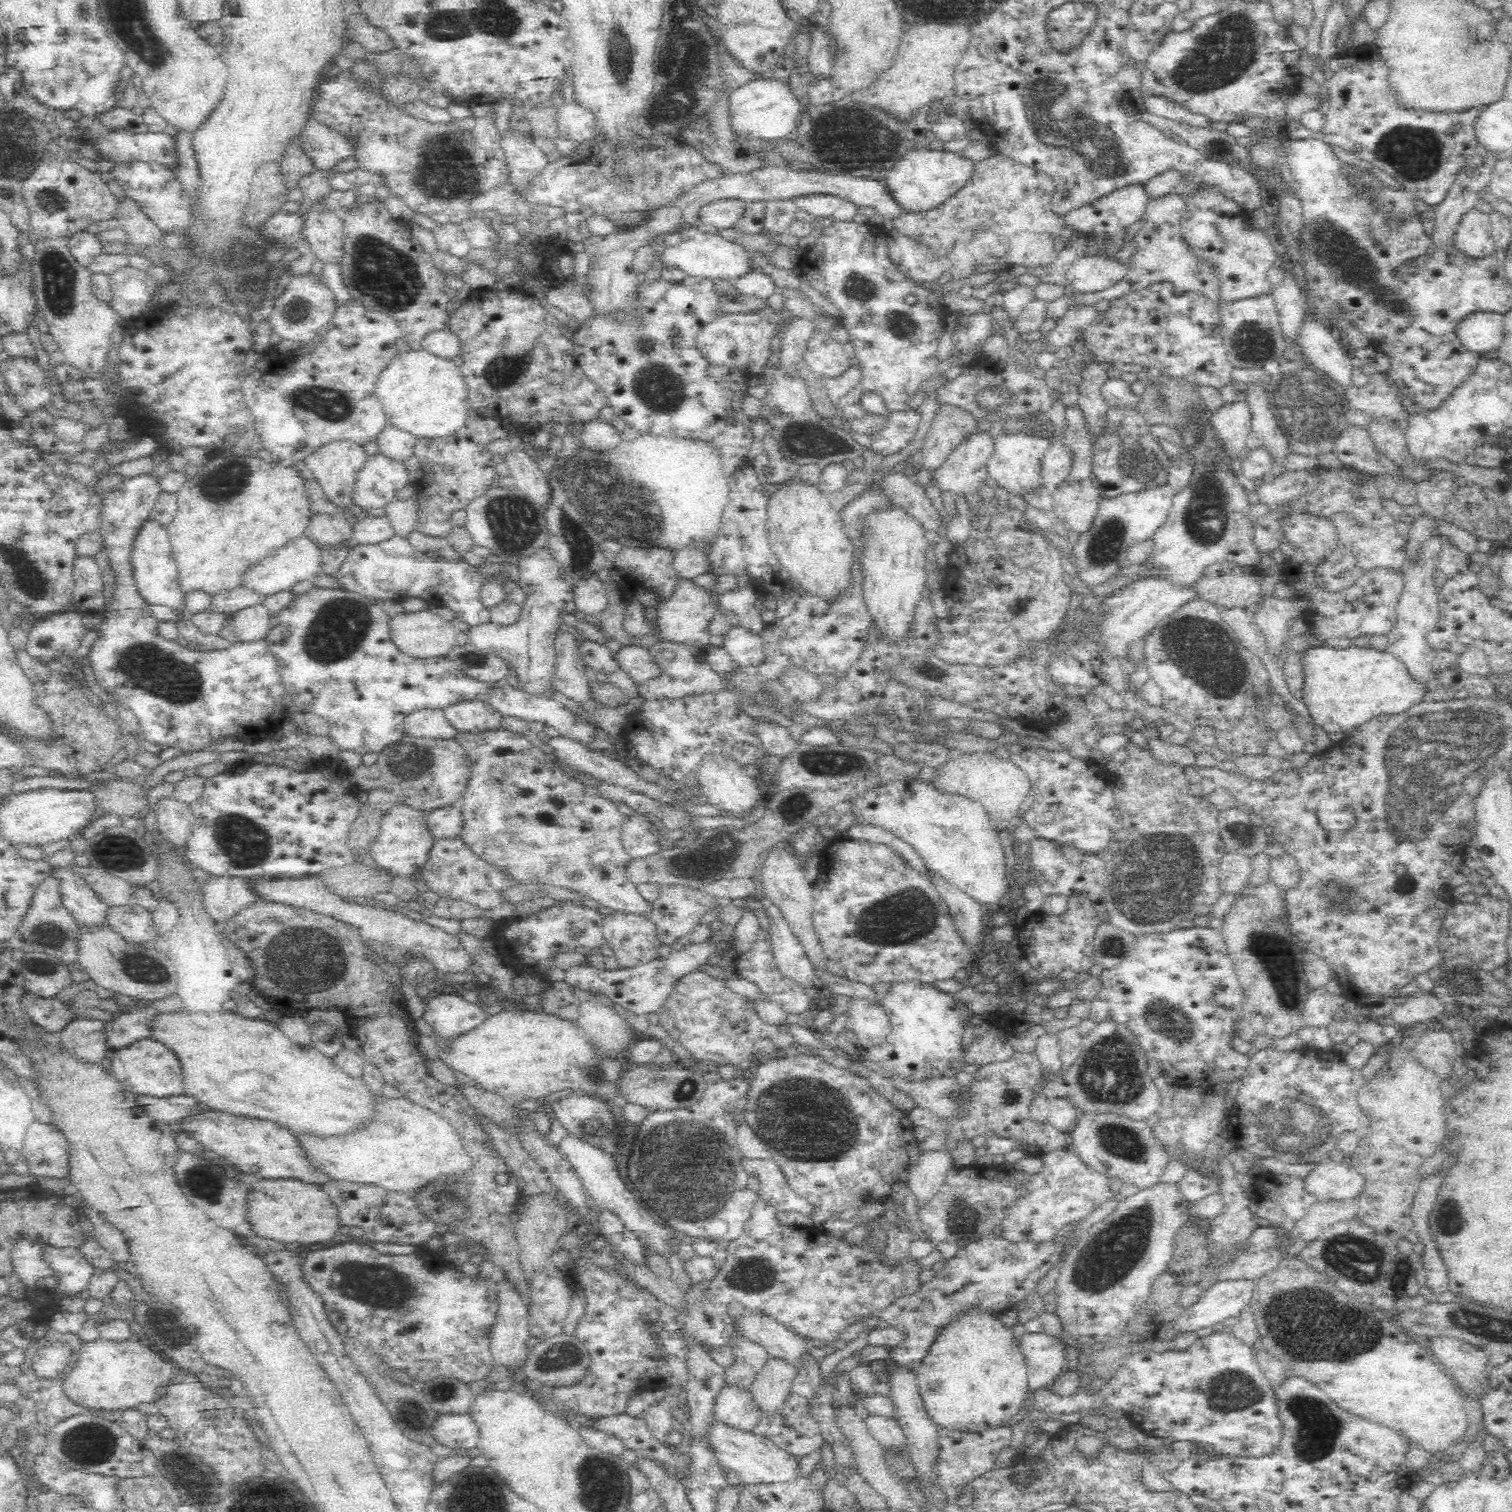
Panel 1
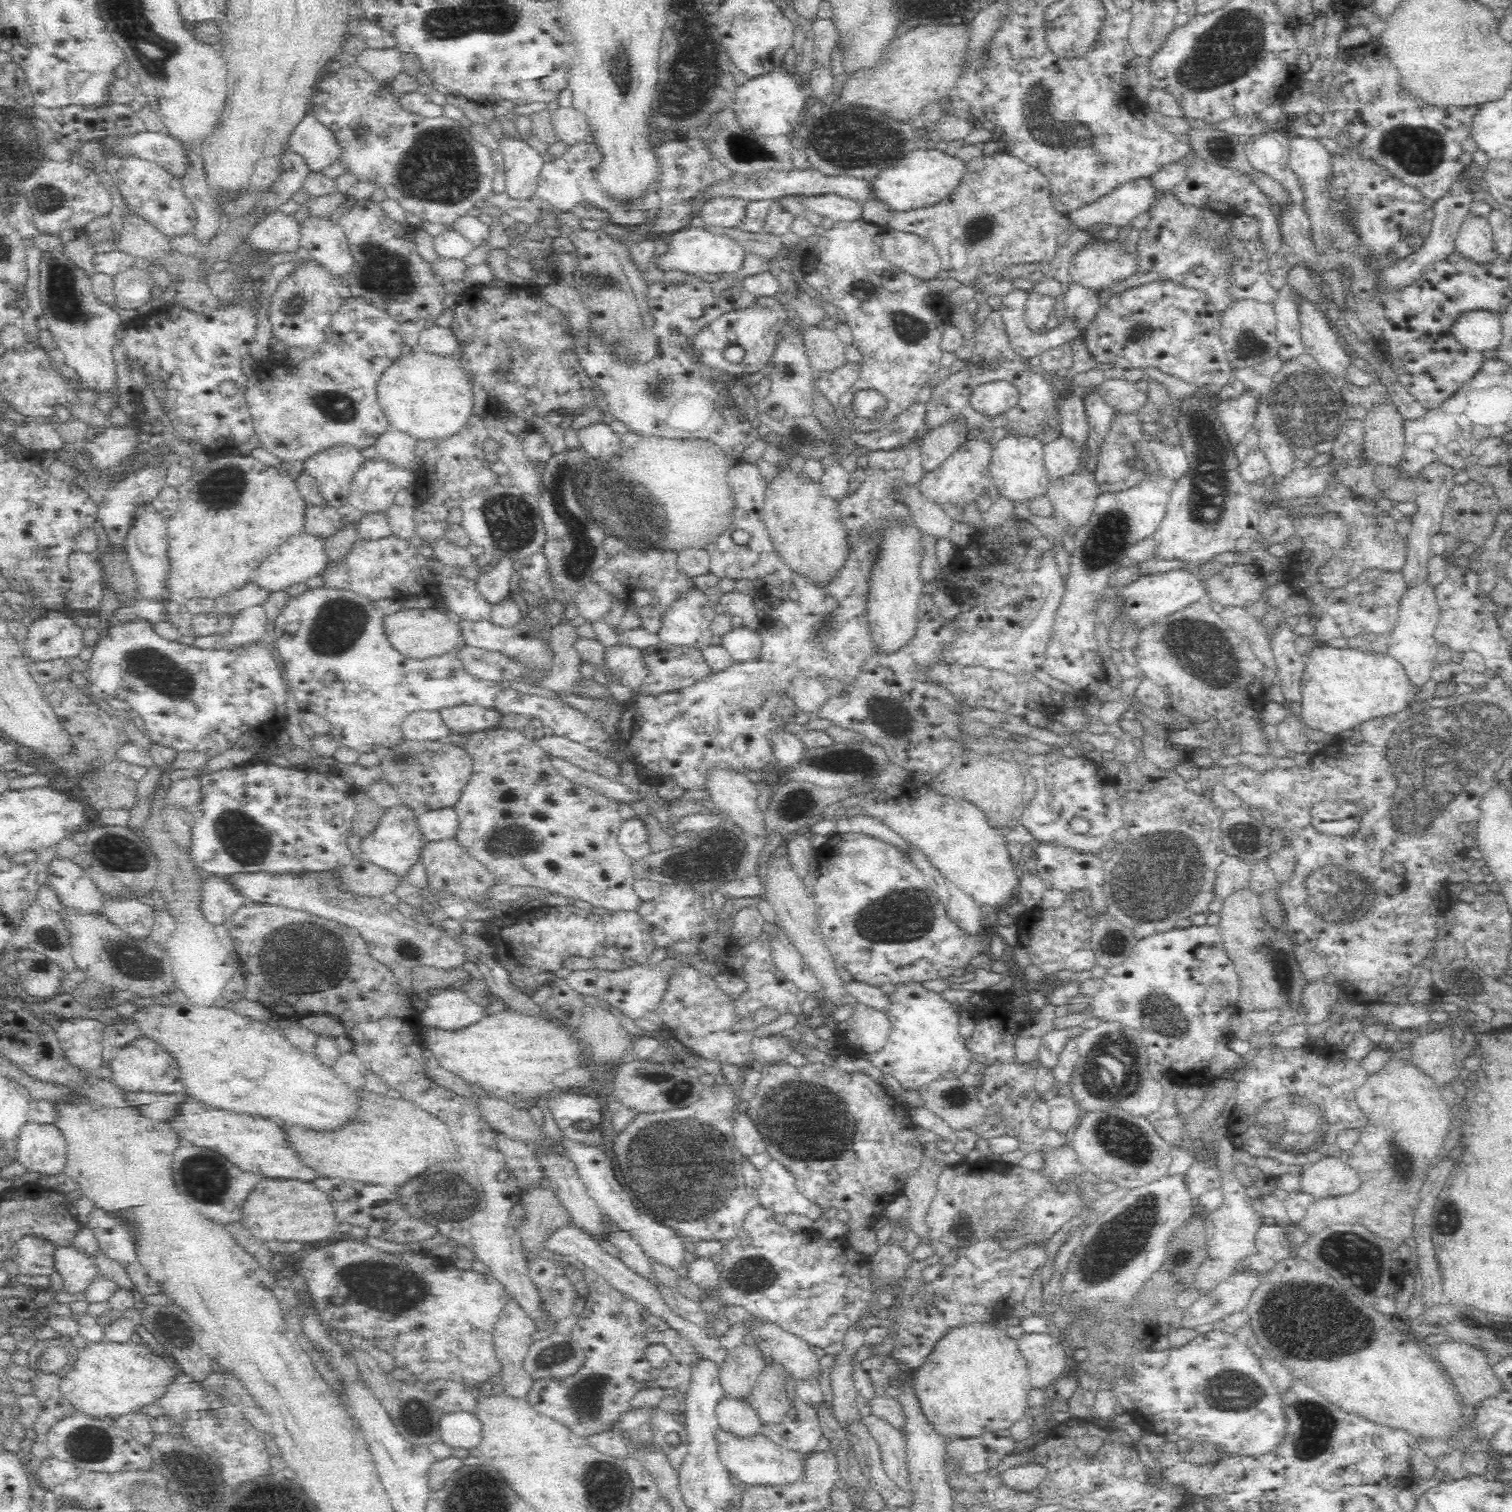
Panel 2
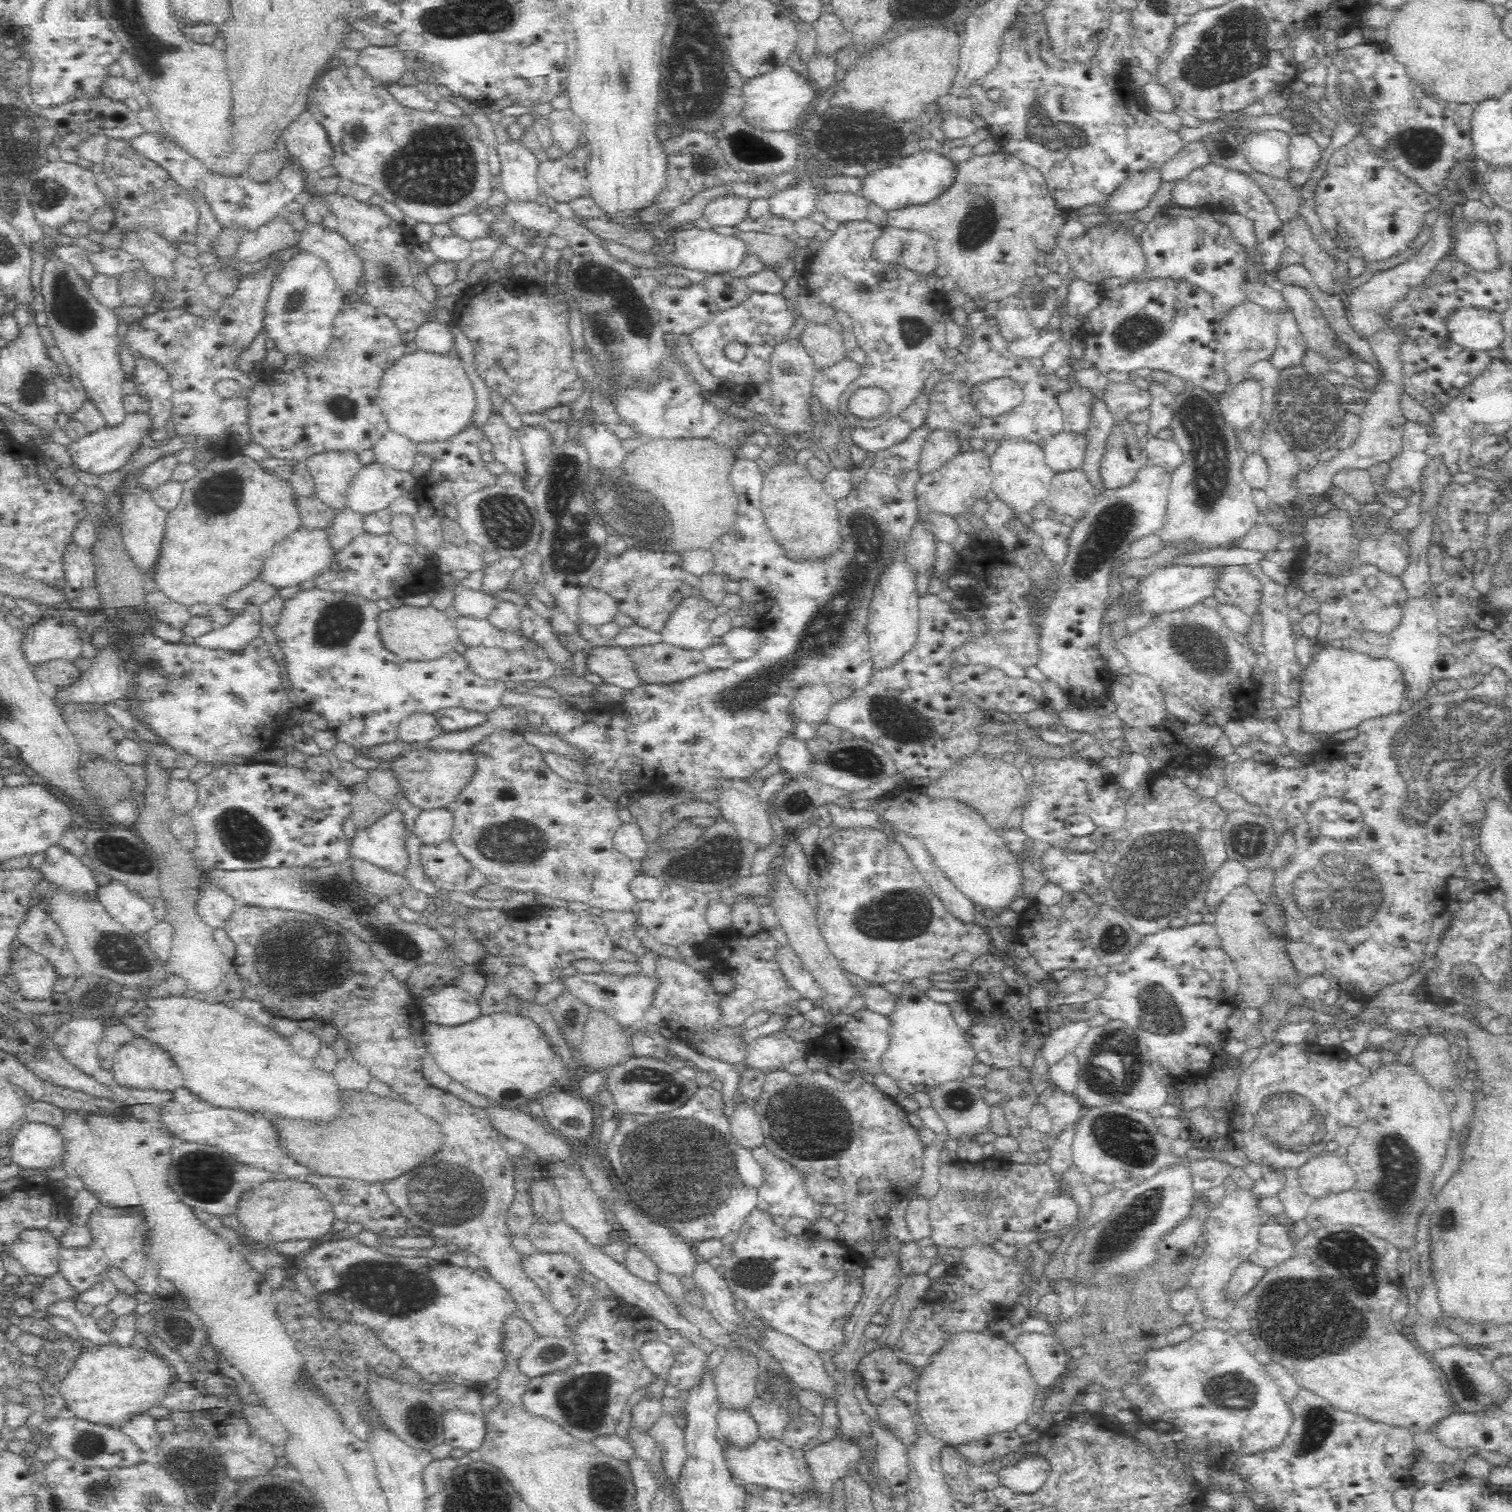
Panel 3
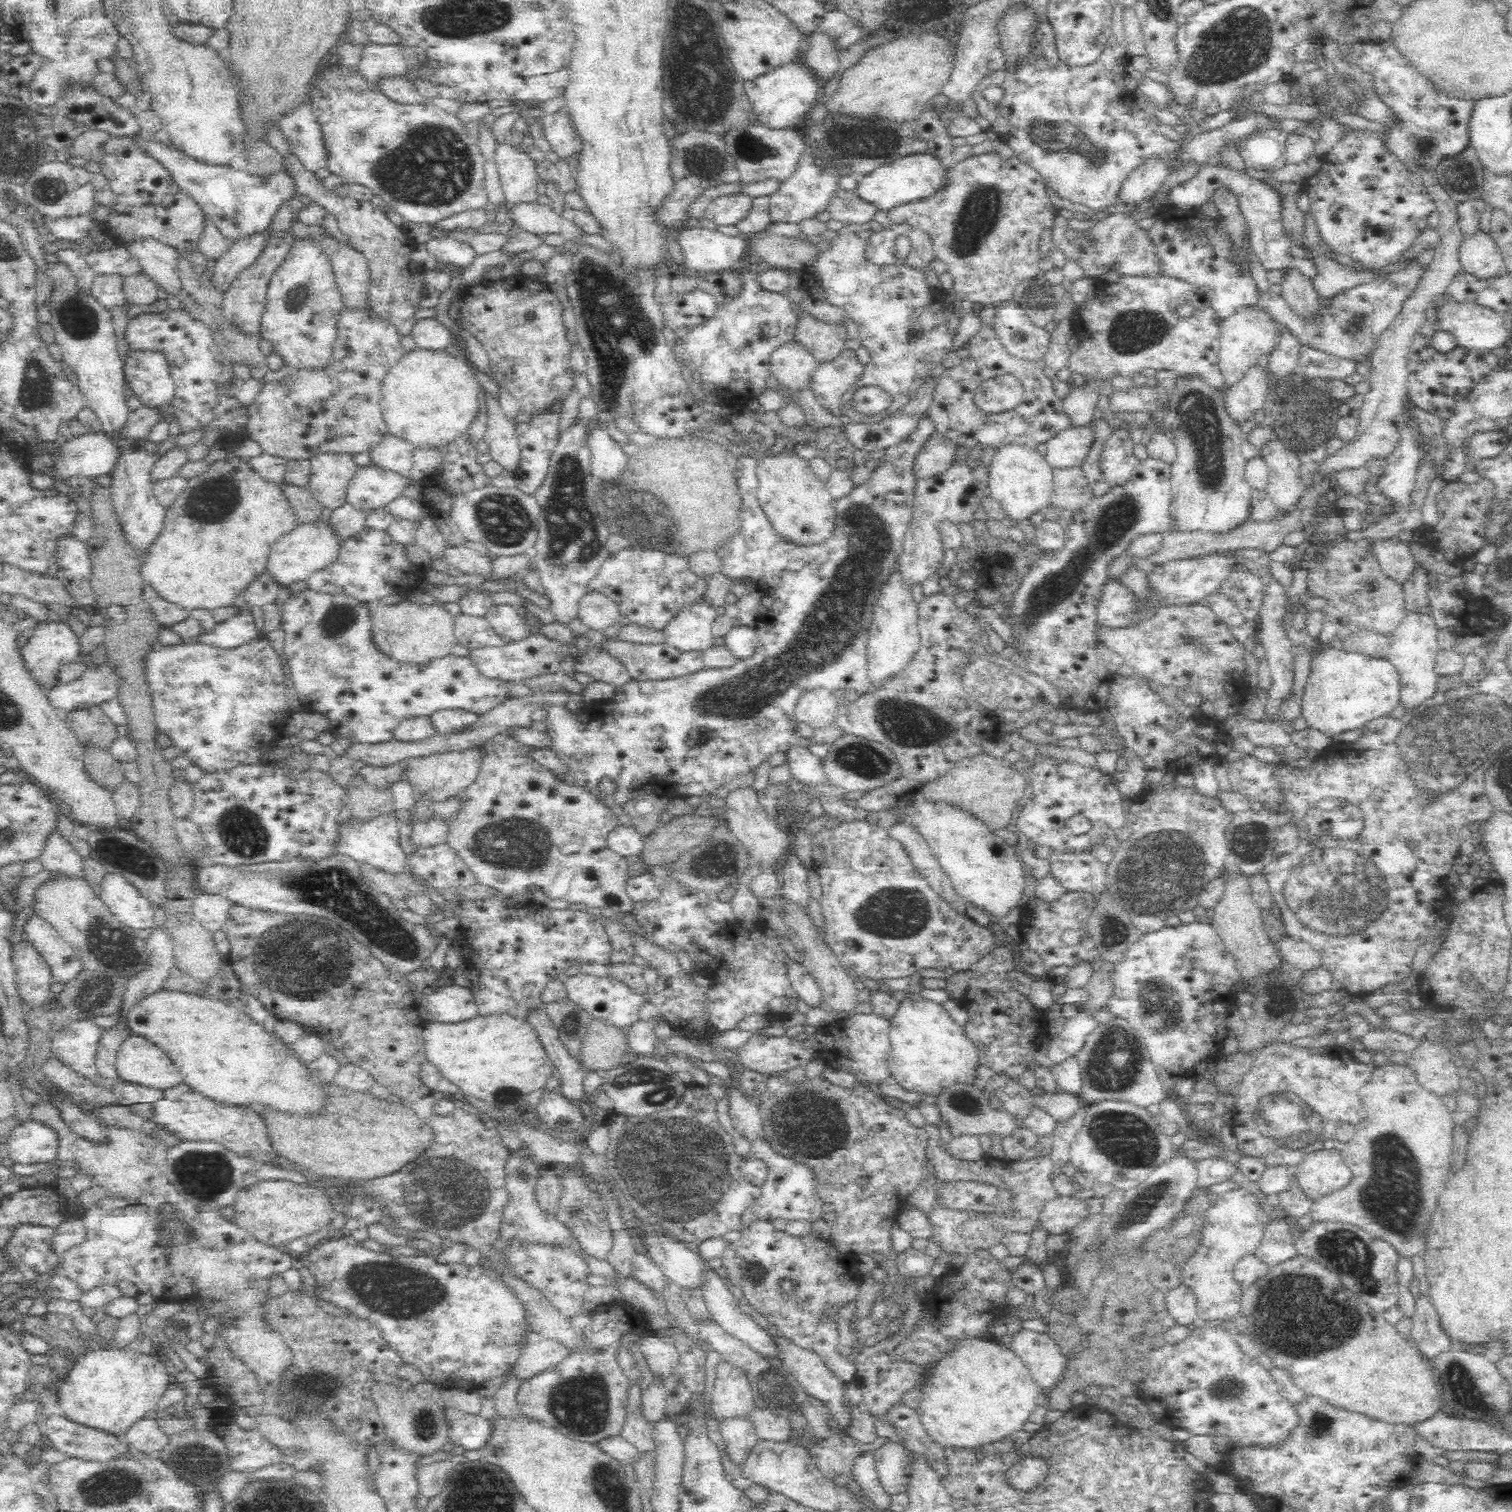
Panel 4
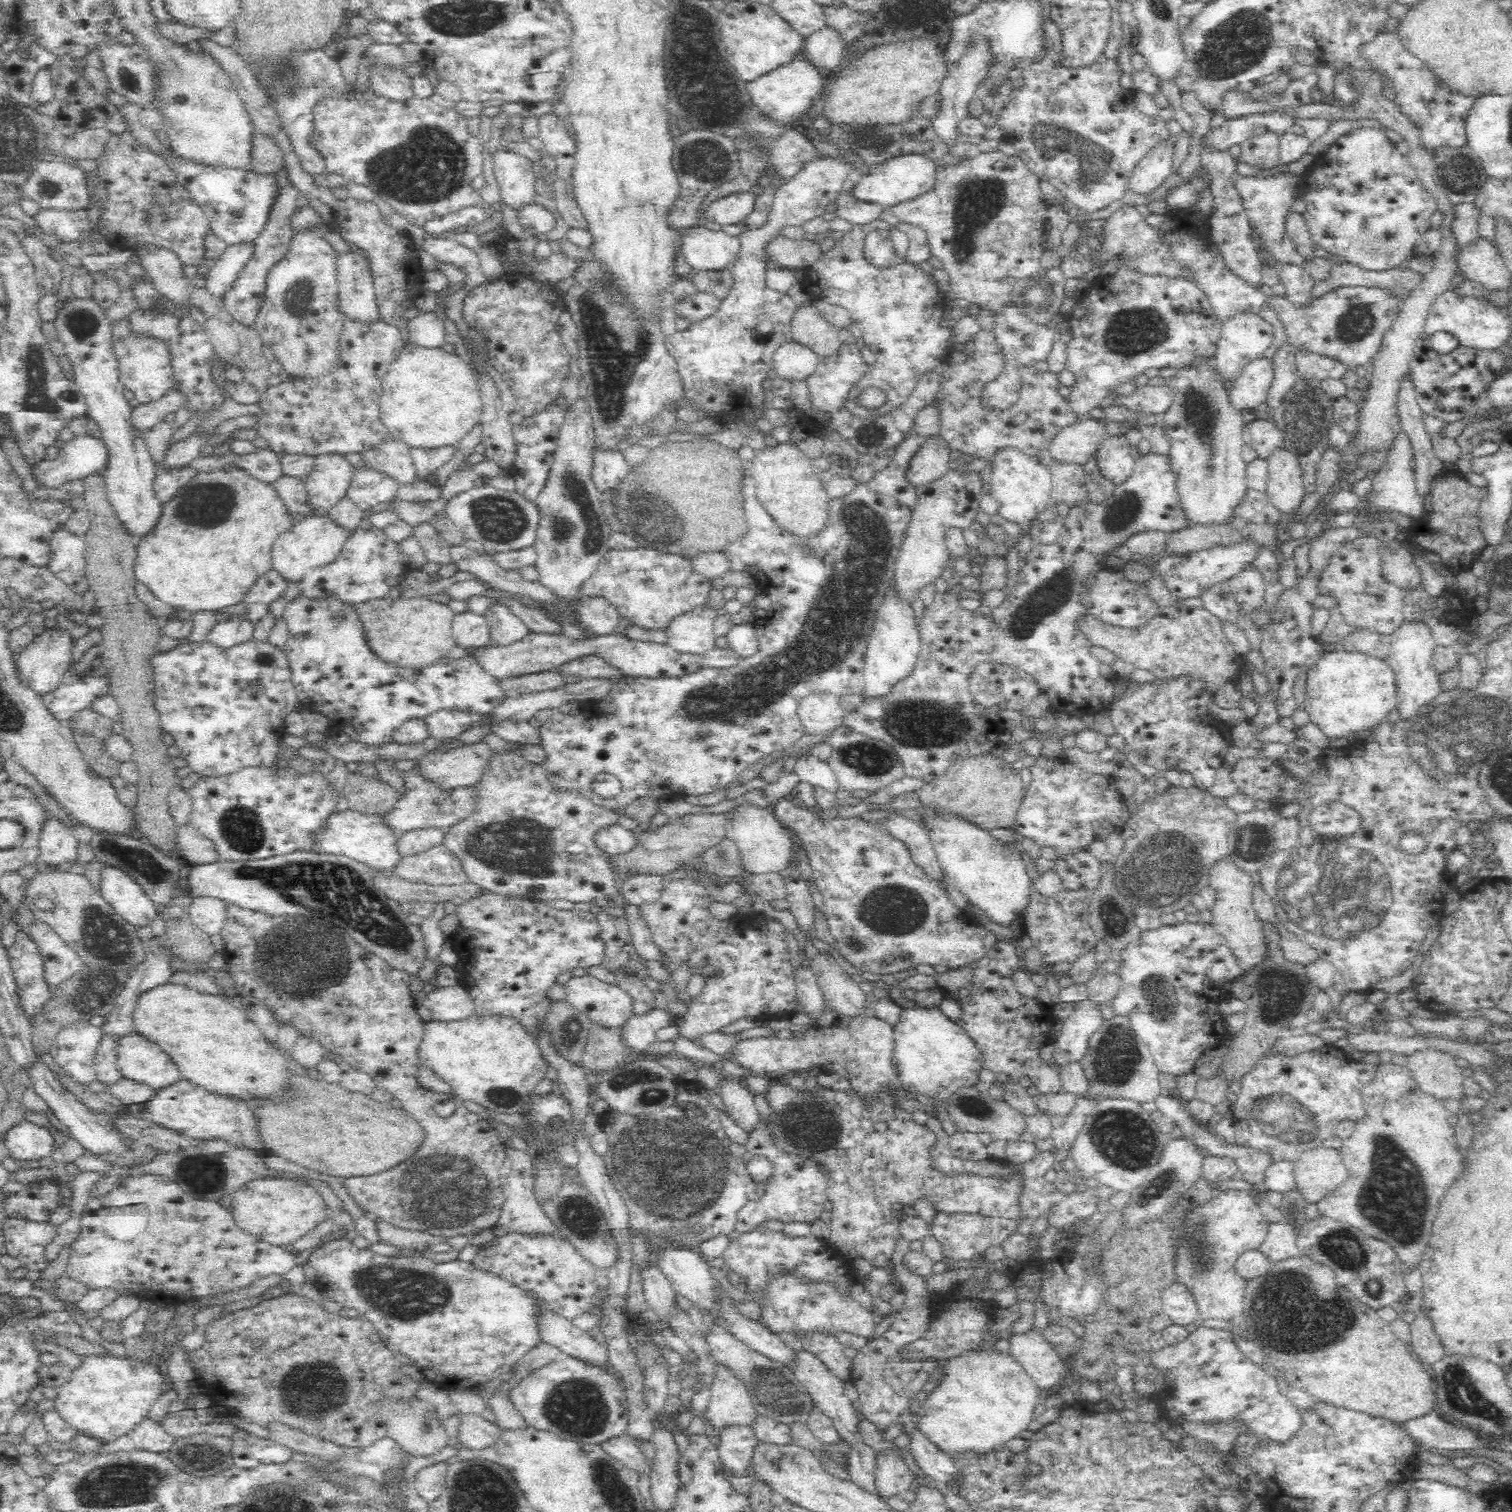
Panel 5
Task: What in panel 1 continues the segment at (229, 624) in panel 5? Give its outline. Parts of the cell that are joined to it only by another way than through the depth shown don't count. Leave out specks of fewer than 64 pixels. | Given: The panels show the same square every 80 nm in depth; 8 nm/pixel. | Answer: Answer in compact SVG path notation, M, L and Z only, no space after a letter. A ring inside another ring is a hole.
M262 602L232 614L233 639L241 642L263 640L270 630L274 614Z

